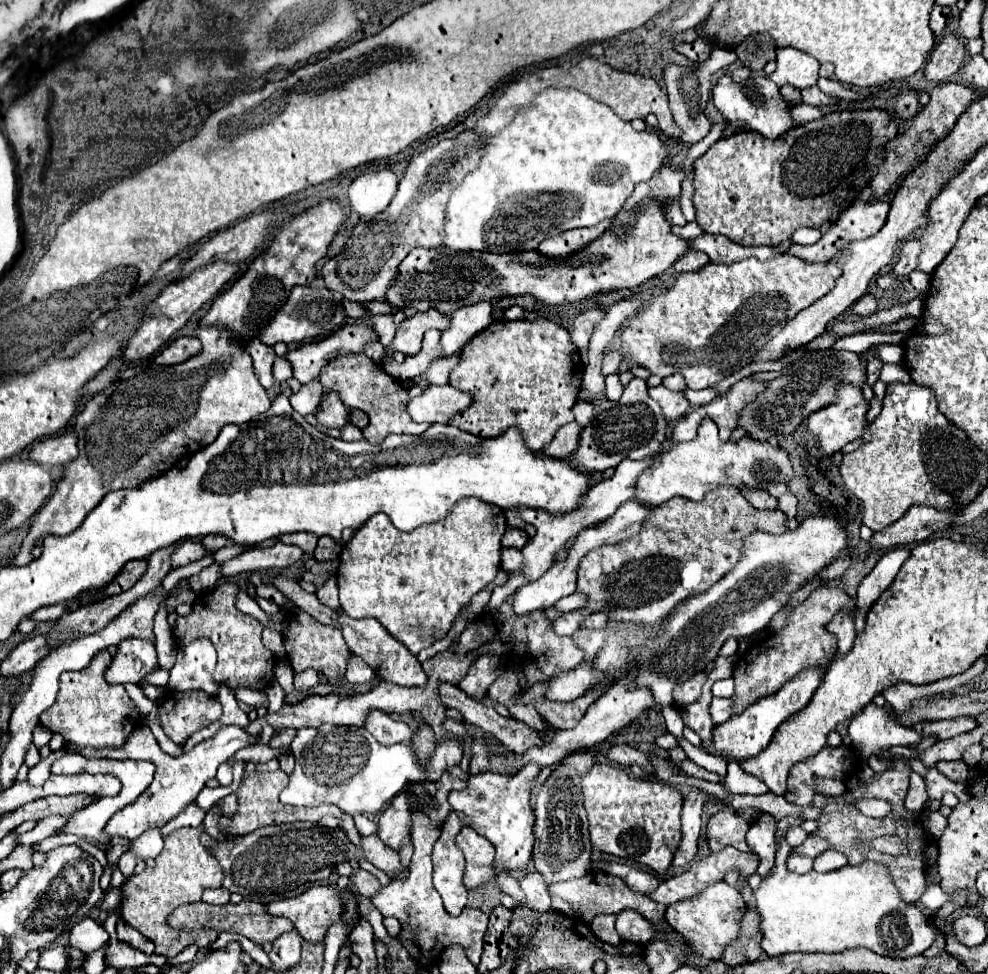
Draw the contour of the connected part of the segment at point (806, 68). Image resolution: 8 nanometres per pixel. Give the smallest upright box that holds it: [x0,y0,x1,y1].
[771,48,819,104]

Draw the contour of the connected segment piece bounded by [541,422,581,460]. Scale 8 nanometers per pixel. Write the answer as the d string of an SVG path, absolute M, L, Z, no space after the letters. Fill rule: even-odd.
M577 422L565 424L565 426L555 434L555 438L551 440L551 444L547 444L545 450L541 450L543 456L551 456L551 458L557 458L557 460L567 458L567 456L575 450L575 446L577 446L579 432L581 432L581 428L577 426Z

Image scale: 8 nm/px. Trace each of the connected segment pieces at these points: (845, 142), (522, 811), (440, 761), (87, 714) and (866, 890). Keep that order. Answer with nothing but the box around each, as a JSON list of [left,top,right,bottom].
[[693,110,897,246],[449,764,539,874],[279,724,463,814],[41,650,141,748],[753,818,935,958]]

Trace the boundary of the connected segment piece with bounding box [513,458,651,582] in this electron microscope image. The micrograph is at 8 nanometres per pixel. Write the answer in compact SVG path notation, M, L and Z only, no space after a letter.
M651 458L639 460L639 462L623 460L623 462L615 468L615 474L613 474L611 478L601 480L599 484L591 486L587 494L583 494L583 500L581 500L581 504L577 504L575 510L563 512L563 514L559 514L559 516L551 516L549 512L539 512L537 508L513 508L513 510L521 516L523 522L533 524L535 530L537 530L537 534L535 534L535 536L523 546L523 550L521 550L521 554L523 554L523 564L519 566L517 572L521 572L521 574L527 578L527 582L539 580L539 578L547 572L547 568L551 566L551 562L555 560L555 554L557 554L561 548L565 548L565 544L567 544L569 540L573 540L583 528L587 528L587 526L591 526L591 524L597 524L599 520L601 520L601 522L607 520L609 516L615 514L615 510L617 510L623 502L627 502L629 498L633 498L633 490L635 490L637 476L639 476L639 472L643 472L649 464L651 464Z

